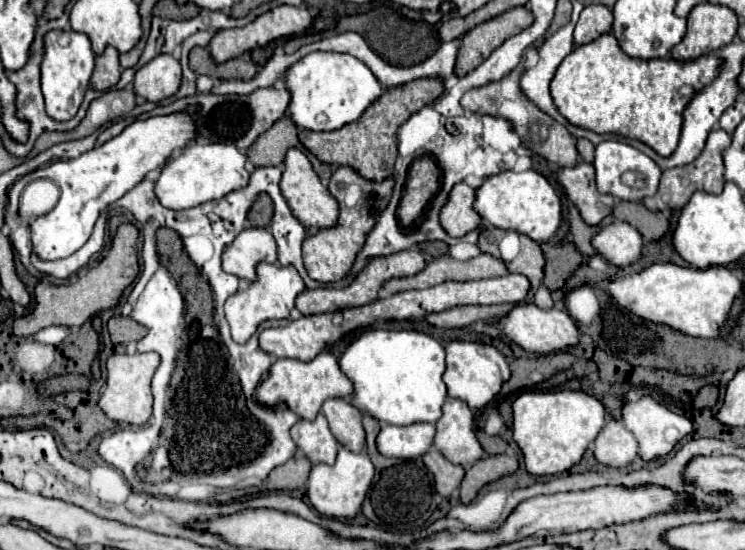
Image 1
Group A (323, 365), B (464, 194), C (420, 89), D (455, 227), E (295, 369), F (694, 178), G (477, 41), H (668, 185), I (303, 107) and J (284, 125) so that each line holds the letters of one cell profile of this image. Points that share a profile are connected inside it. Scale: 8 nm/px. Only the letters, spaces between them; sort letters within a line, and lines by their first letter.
A E
B D
C
F H
G
I
J

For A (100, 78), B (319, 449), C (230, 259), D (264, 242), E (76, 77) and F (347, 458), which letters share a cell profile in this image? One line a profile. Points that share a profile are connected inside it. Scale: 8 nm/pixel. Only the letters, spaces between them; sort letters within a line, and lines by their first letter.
A
B
C D
E
F

